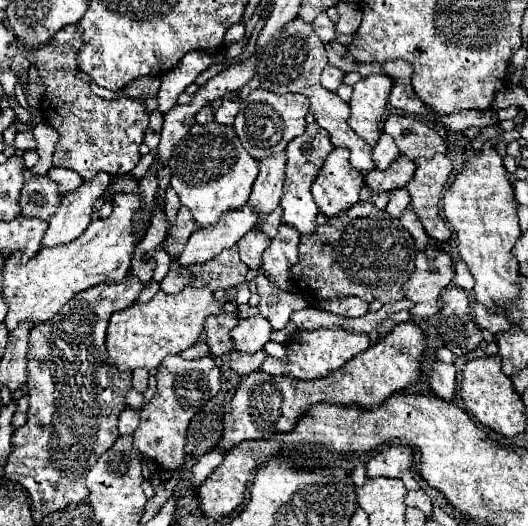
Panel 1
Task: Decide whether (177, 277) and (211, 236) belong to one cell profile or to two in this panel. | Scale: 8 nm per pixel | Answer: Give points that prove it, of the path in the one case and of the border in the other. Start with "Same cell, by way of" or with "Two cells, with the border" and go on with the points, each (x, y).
Two cells, with the border (177, 256), (178, 265), (188, 268), (192, 265), (210, 261), (210, 259), (222, 253), (223, 250), (236, 246)

